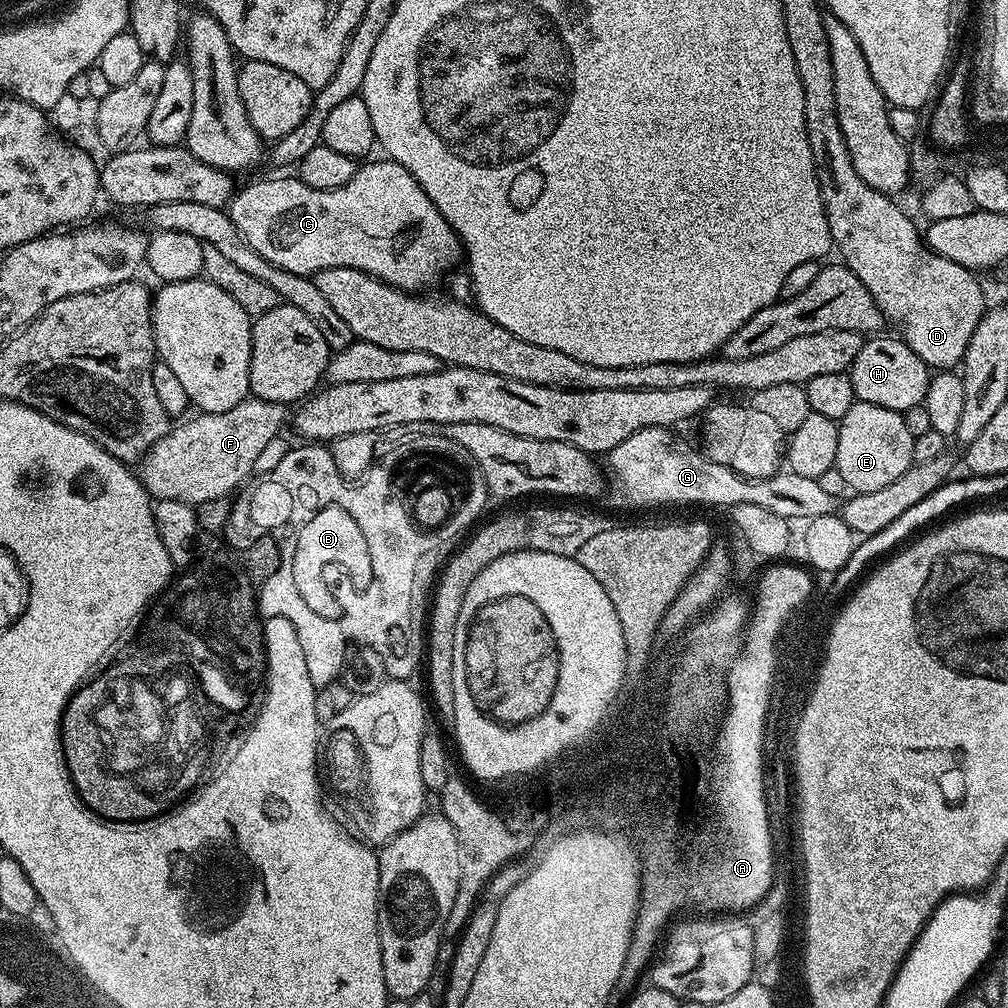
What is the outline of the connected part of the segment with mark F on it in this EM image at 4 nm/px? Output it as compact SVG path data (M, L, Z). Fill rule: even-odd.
M255 398L244 400L234 406L234 410L196 414L193 420L185 419L181 428L173 427L155 446L144 453L139 461L140 469L138 468L140 482L153 501L181 500L195 506L210 502L214 498L231 497L237 491L235 488L253 475L252 467L258 454L265 448L266 442L281 435L280 427L286 424L289 416L289 409L285 405Z

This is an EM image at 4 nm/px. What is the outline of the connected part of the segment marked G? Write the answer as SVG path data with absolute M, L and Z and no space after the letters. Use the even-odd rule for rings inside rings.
M667 428L638 430L630 434L626 442L618 442L618 446L614 446L614 450L607 453L608 468L630 499L637 500L640 504L717 504L725 510L731 510L736 504L753 504L762 506L763 509L770 510L770 514L778 514L789 522L807 522L837 511L837 497L825 494L814 478L802 478L802 474L794 474L791 470L779 470L770 477L752 479L709 460L699 447L691 448L674 433L675 431Z

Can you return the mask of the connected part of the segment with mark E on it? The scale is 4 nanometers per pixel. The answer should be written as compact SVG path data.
M873 404L852 405L847 416L838 422L838 454L835 468L842 470L849 489L856 492L873 492L882 486L890 486L898 474L902 474L913 463L912 442L914 437L906 430L903 415Z

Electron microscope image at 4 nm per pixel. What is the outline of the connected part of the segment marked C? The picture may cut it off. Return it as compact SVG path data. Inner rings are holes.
M379 159L374 161L373 164L361 163L356 169L354 178L350 178L350 182L346 182L346 186L338 186L334 190L314 190L314 186L306 186L299 178L292 178L292 180L256 180L253 184L246 185L241 192L239 189L233 195L226 205L227 214L234 222L234 226L238 226L238 230L244 235L249 246L254 250L258 250L258 254L262 254L262 258L266 258L266 262L270 262L282 270L290 270L294 274L315 277L316 273L327 268L353 268L354 270L362 270L371 276L376 276L392 288L400 288L409 294L419 293L421 290L427 289L424 288L427 284L438 283L443 278L444 272L450 271L459 260L461 263L462 245L460 238L446 222L446 218L442 218L438 206L434 206L434 202L430 202L430 198L424 193L422 186L418 186L414 174L410 174L410 170L406 170L406 166L402 166L396 160Z

